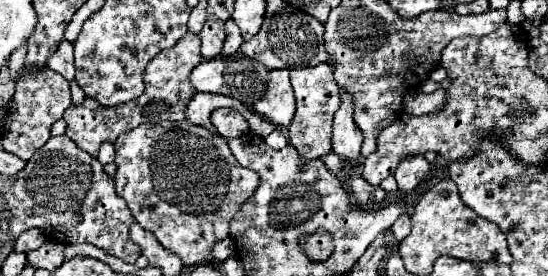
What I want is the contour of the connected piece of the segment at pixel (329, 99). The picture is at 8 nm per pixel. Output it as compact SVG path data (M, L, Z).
M327 63L303 69L291 69L291 85L297 99L297 113L293 117L293 125L287 131L289 143L299 151L301 159L317 159L331 153L331 131L333 131L333 115L341 105L339 87L333 79L333 73Z

